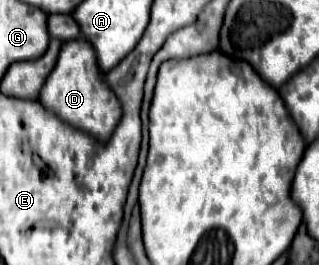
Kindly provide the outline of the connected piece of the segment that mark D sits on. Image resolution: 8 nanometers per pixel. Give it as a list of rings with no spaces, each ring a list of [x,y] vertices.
[[[80,38],[62,44],[56,66],[48,74],[46,82],[42,84],[38,100],[46,110],[54,112],[60,120],[68,122],[70,126],[74,126],[82,132],[96,136],[98,142],[110,140],[110,136],[122,116],[118,98],[106,86],[100,70],[96,68],[96,62],[92,60],[92,48],[88,48],[88,44],[84,44],[84,40],[80,42]]]

